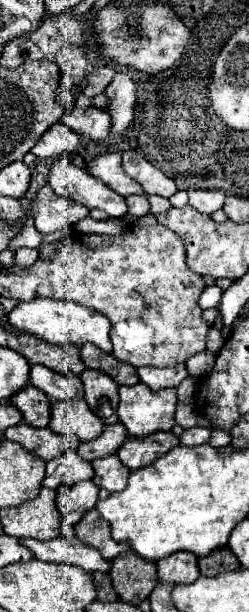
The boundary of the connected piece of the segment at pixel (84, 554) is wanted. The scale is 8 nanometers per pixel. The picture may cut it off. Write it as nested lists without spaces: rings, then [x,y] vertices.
[[[59,536],[47,542],[35,538],[19,538],[19,542],[25,548],[29,548],[37,560],[43,562],[73,564],[87,572],[95,572],[95,570],[109,572],[111,568],[109,560],[103,560],[103,556],[95,548],[85,546],[76,536],[72,539]]]

